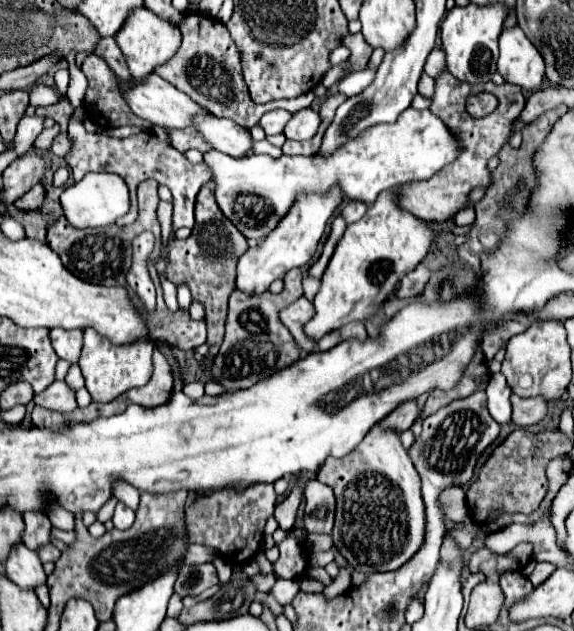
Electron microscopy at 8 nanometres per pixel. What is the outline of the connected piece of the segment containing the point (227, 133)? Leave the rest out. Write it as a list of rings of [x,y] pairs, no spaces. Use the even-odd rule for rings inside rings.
[[[203,113],[193,117],[193,127],[209,143],[211,149],[229,153],[231,157],[241,157],[251,149],[249,131],[231,119],[221,119],[211,113]]]

